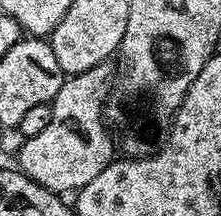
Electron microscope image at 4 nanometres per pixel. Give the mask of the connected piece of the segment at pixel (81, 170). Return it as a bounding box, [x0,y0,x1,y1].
[18,60,114,195]

